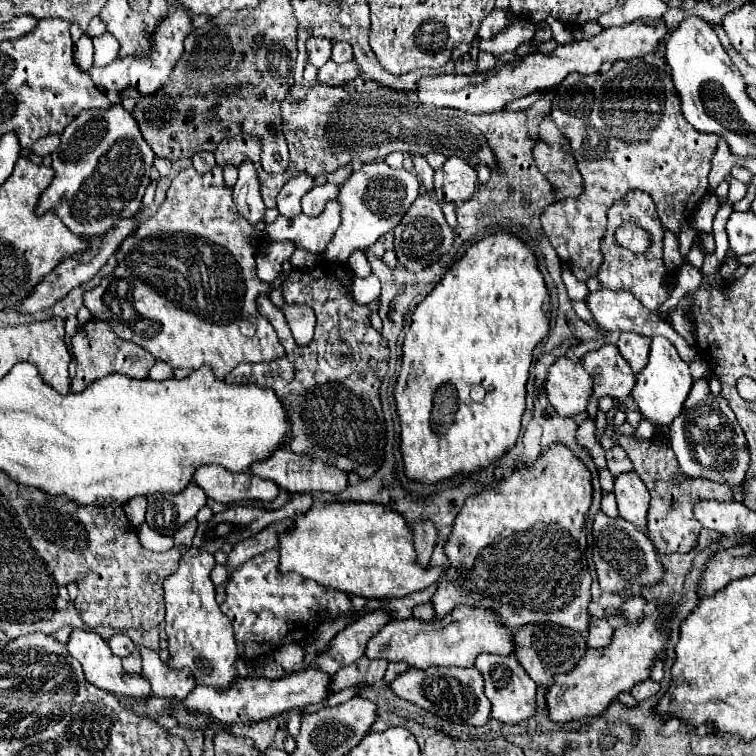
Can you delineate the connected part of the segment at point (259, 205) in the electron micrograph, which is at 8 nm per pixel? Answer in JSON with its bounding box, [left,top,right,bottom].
[233,160,265,222]

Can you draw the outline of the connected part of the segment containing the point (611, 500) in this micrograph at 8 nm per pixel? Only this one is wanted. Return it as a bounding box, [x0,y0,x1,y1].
[601,492,619,516]

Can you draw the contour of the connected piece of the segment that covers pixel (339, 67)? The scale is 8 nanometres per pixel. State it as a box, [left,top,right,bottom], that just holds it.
[317,60,359,86]

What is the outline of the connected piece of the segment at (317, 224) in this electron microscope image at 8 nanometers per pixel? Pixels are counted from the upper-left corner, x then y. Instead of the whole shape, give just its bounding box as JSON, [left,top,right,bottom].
[265,198,341,254]

